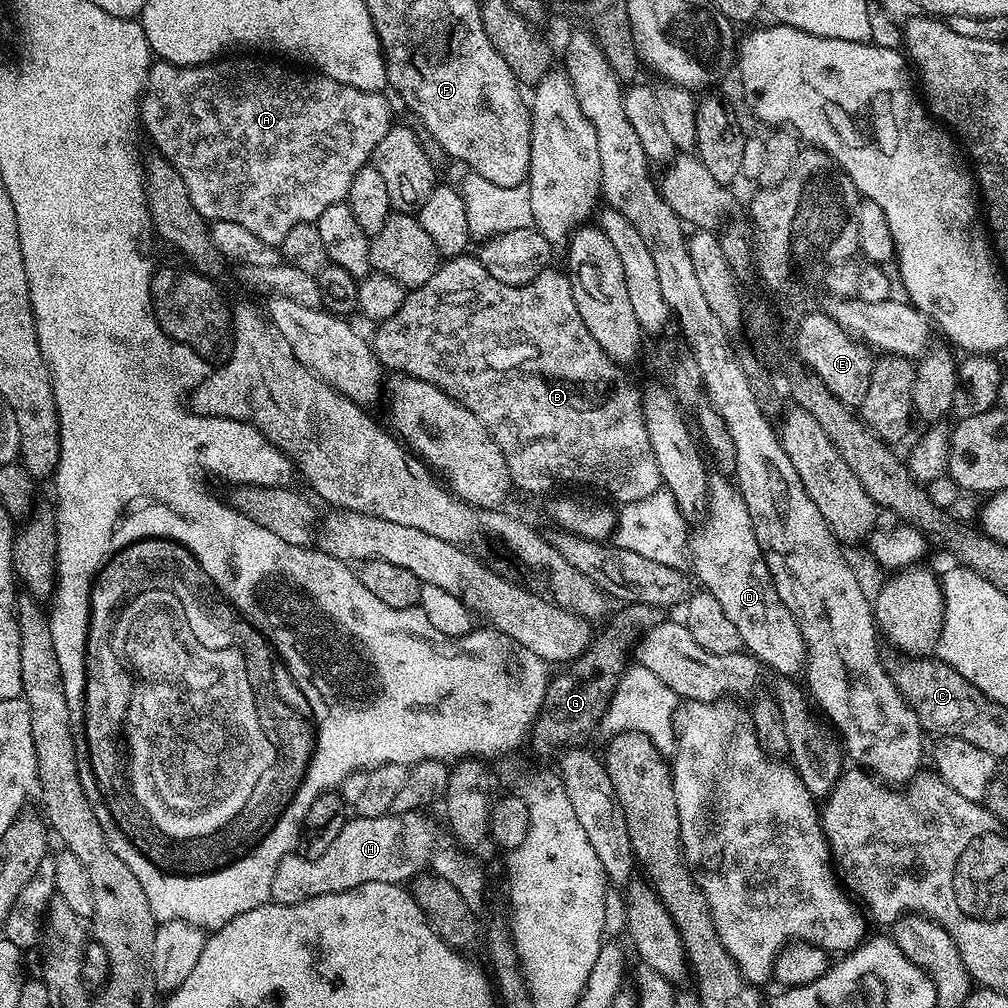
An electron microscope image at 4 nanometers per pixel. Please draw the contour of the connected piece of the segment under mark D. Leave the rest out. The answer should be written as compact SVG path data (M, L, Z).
M716 474L708 481L708 507L703 520L699 521L697 530L690 540L690 568L695 579L701 580L703 591L718 598L718 606L726 613L726 618L734 622L740 635L740 643L751 652L765 669L773 668L780 676L796 676L805 671L806 653L802 630L798 630L798 622L790 610L778 598L778 590L772 581L770 570L766 566L766 558L758 546L758 538L754 534L754 522L748 513L746 502L742 498L739 487L727 475Z

